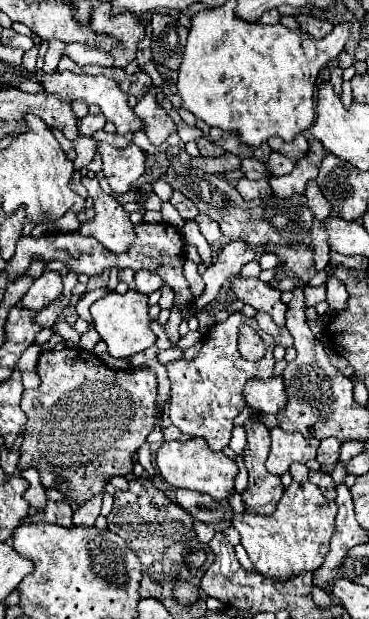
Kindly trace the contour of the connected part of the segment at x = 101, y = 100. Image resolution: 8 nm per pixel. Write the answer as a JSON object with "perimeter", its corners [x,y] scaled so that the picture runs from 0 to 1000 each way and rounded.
{"perimeter":[[[103,116],[103,123],[108,123],[108,136],[119,139],[119,145],[130,149],[130,152],[152,152],[152,155],[163,155],[168,162],[190,162],[190,165],[201,165],[201,162],[222,162],[222,165],[233,165],[233,168],[260,168],[260,171],[271,171],[271,178],[276,178],[276,184],[293,191],[293,194],[304,194],[309,200],[314,200],[314,210],[320,210],[320,216],[352,216],[352,213],[374,213],[374,210],[385,210],[390,204],[385,204],[385,194],[374,191],[374,187],[363,187],[363,178],[347,171],[347,152],[336,152],[331,145],[325,145],[325,139],[320,139],[320,132],[314,129],[304,129],[304,126],[287,126],[287,123],[217,123],[217,120],[201,120],[201,116],[152,116],[152,123],[141,123],[141,120],[114,120],[114,116]]]}

